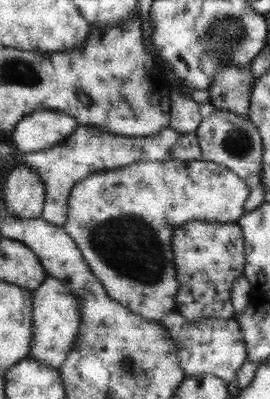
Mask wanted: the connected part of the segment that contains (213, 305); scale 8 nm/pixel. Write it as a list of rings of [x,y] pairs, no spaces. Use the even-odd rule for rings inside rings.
[[[194,220],[171,231],[171,248],[177,272],[176,308],[179,314],[189,321],[207,317],[229,320],[234,317],[232,305],[232,288],[235,279],[244,275],[245,246],[242,228],[236,223],[216,223]]]

